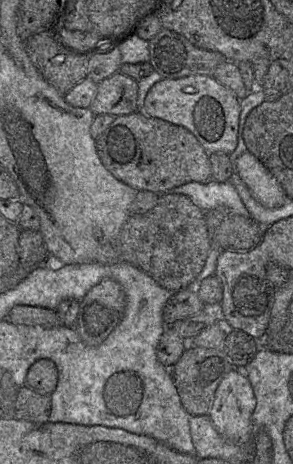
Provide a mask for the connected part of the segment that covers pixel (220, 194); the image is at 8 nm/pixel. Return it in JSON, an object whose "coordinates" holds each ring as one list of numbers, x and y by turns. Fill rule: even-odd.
{"coordinates":[[212,179,208,183,190,182,171,189,169,193,186,195,204,212,224,207,240,216,251,217,231,181,218,182]]}

